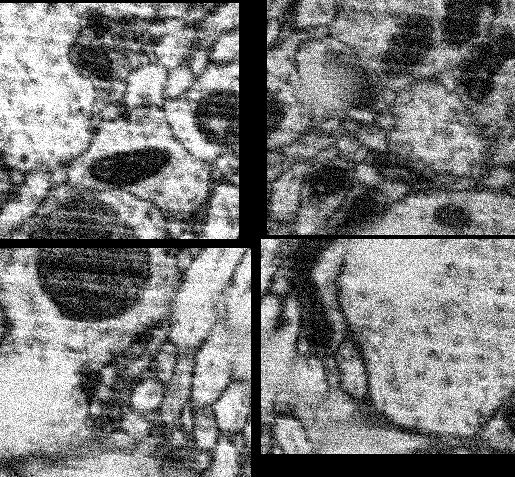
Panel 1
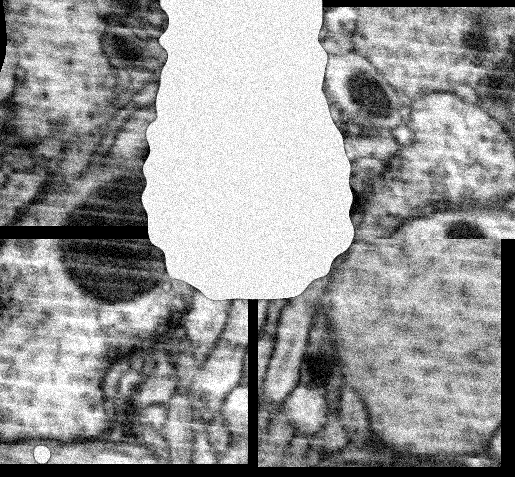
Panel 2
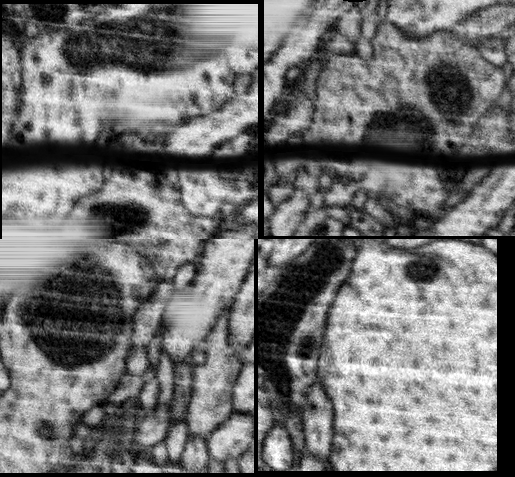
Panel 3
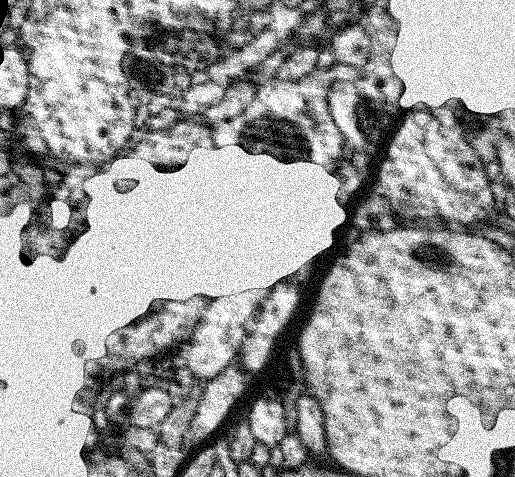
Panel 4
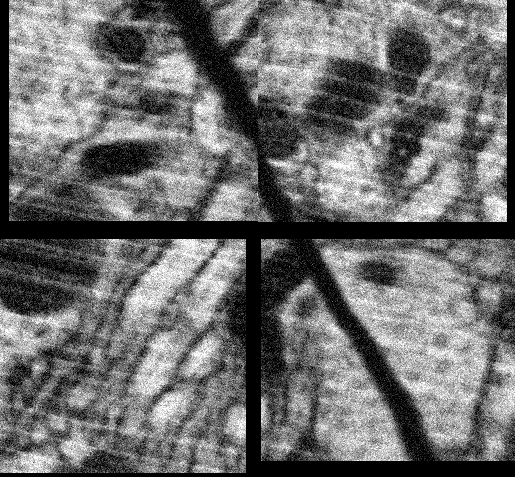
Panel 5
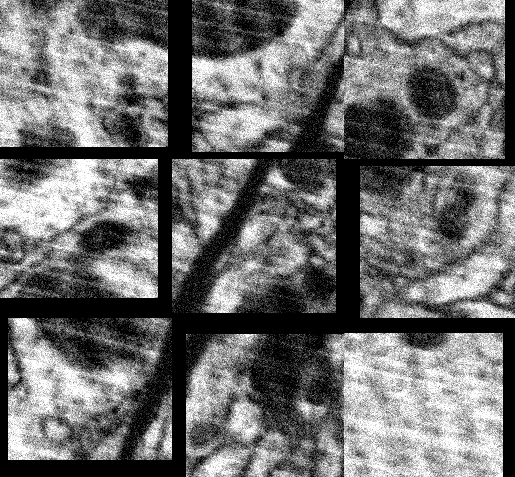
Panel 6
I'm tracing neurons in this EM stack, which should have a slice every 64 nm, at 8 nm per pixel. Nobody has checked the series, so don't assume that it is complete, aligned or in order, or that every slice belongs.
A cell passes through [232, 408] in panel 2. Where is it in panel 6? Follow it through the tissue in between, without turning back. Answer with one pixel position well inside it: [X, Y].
[230, 462]

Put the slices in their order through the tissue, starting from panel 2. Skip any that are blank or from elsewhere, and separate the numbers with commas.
2, 4, 1, 5, 3, 6

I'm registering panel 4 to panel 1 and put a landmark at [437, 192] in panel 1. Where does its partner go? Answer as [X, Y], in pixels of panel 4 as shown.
[423, 228]

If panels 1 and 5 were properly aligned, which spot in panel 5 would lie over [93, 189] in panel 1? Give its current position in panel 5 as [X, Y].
[88, 176]

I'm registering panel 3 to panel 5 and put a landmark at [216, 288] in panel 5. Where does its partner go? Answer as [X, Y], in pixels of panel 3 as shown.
[248, 324]

